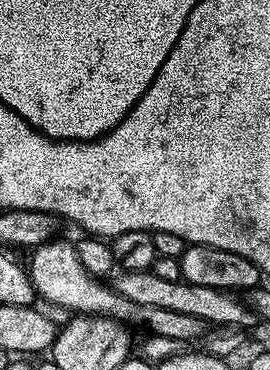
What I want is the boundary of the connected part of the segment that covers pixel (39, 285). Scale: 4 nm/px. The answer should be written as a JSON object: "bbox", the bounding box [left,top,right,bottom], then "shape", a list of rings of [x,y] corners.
{"bbox":[26,239,209,342],"shape":[[[63,239],[50,240],[40,248],[34,249],[30,253],[31,261],[26,261],[27,277],[31,280],[35,295],[40,301],[48,300],[59,308],[68,308],[68,313],[71,314],[109,316],[112,320],[120,321],[127,326],[144,324],[150,335],[173,338],[180,342],[186,342],[190,336],[202,337],[208,331],[209,326],[201,318],[192,318],[189,314],[181,314],[180,311],[165,310],[156,306],[138,305],[137,302],[131,302],[129,298],[123,297],[102,279],[90,276],[85,266],[81,266],[78,247]]]}

